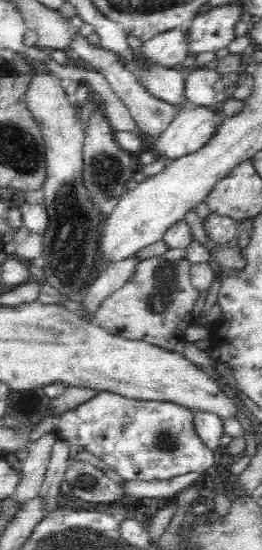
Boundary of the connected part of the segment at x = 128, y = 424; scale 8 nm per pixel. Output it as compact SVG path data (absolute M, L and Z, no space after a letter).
M101 391L54 423L61 437L71 445L82 445L127 482L167 481L187 473L203 473L214 465L214 451L205 447L195 431L194 413L176 403L129 399Z

